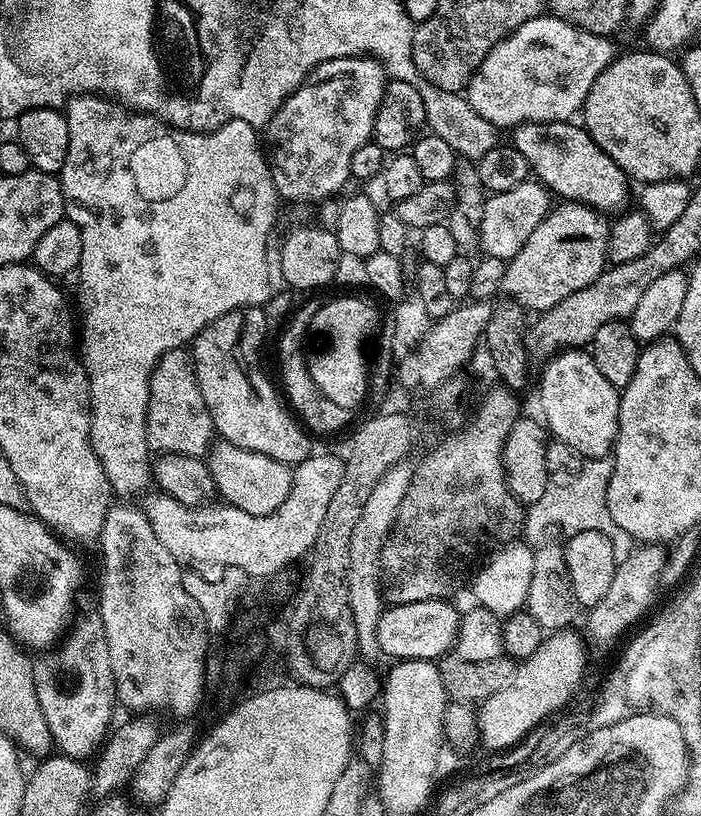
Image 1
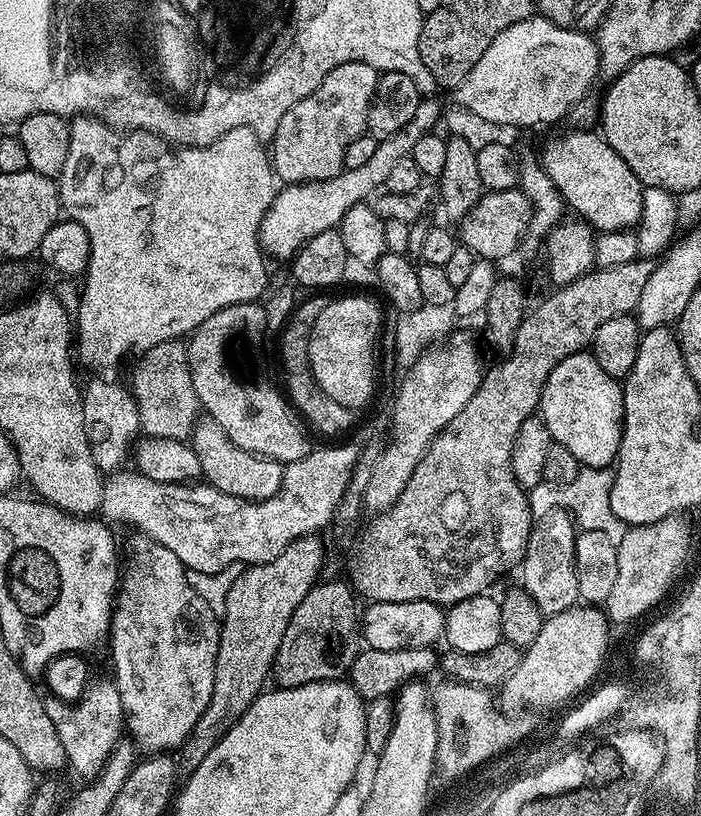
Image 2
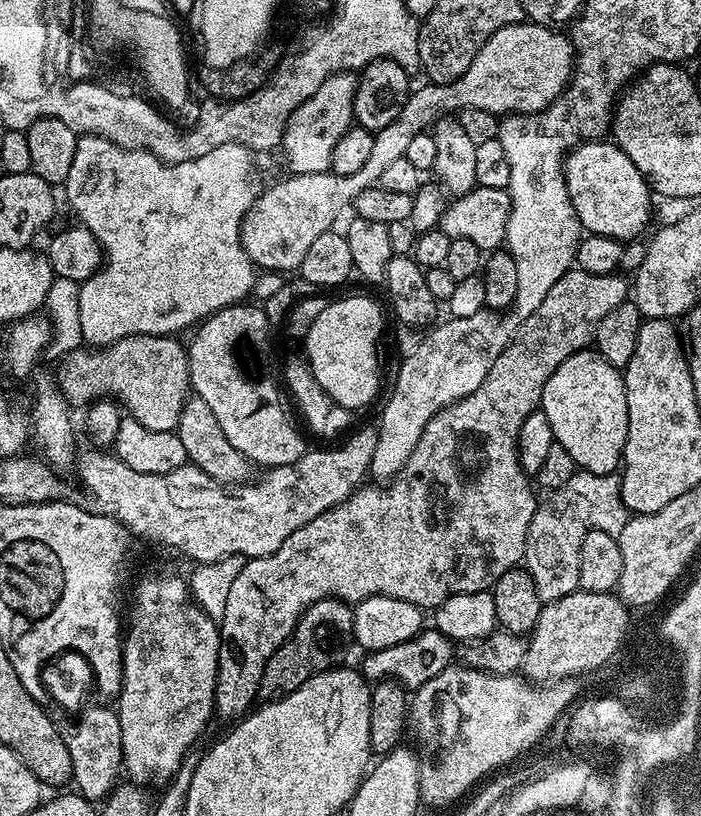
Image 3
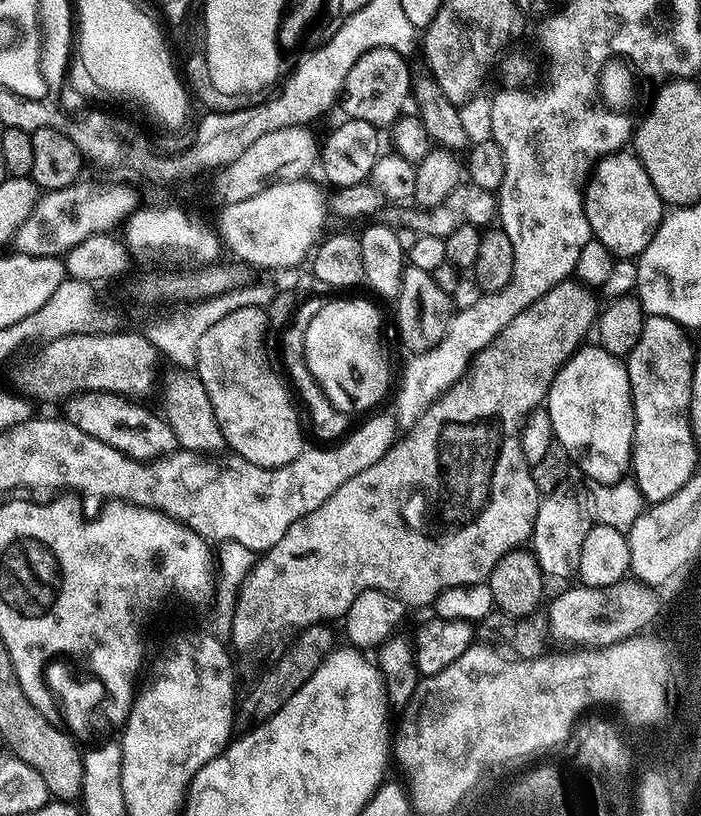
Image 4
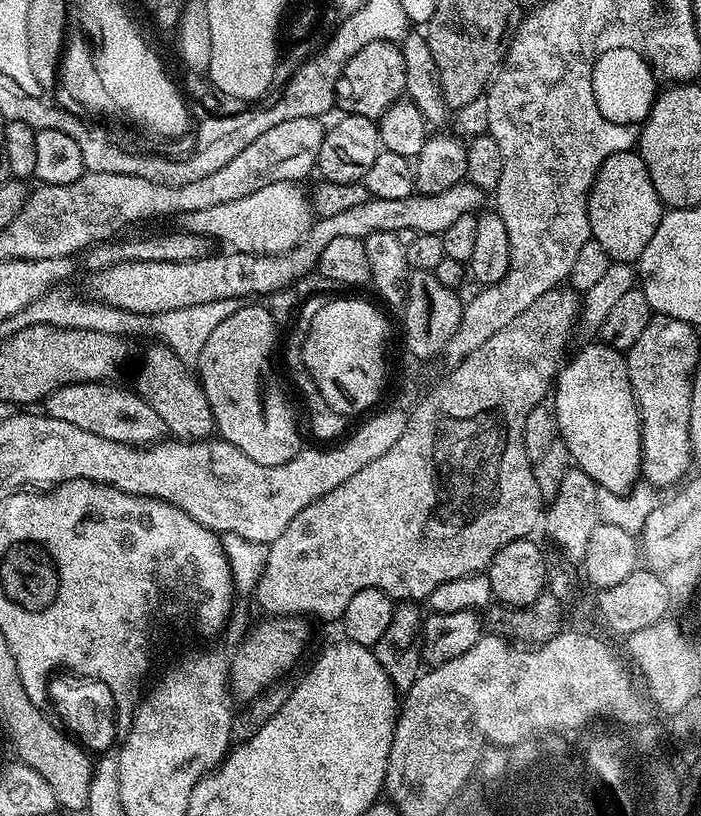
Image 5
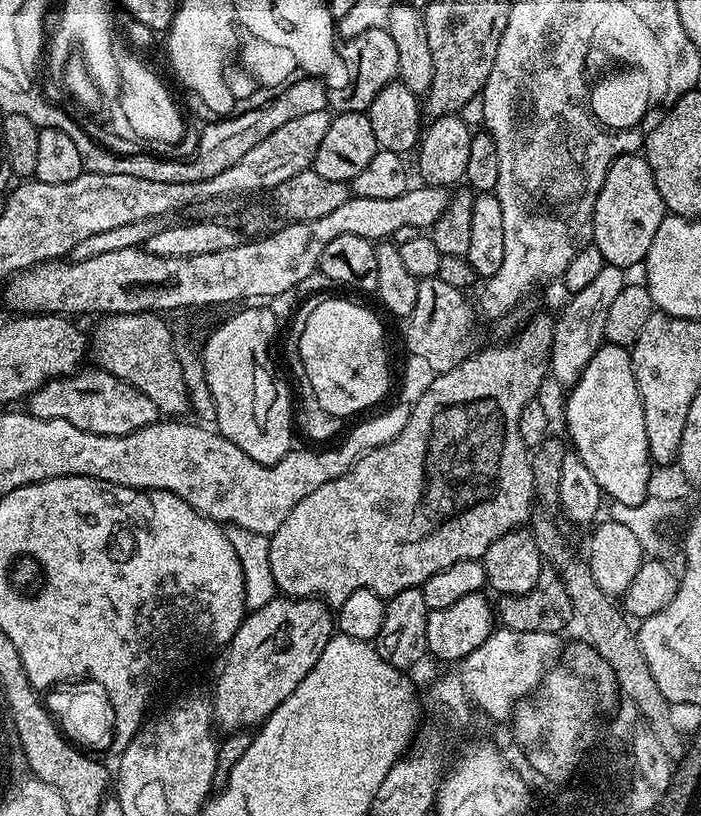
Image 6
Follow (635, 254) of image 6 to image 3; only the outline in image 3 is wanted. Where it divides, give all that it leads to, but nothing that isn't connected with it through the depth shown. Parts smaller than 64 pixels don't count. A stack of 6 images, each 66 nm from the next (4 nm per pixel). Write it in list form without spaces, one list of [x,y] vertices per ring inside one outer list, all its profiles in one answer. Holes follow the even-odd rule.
[[[591,140],[572,149],[564,157],[564,181],[585,233],[621,242],[631,242],[645,235],[644,227],[652,216],[654,193],[638,166],[626,158],[615,142]]]

